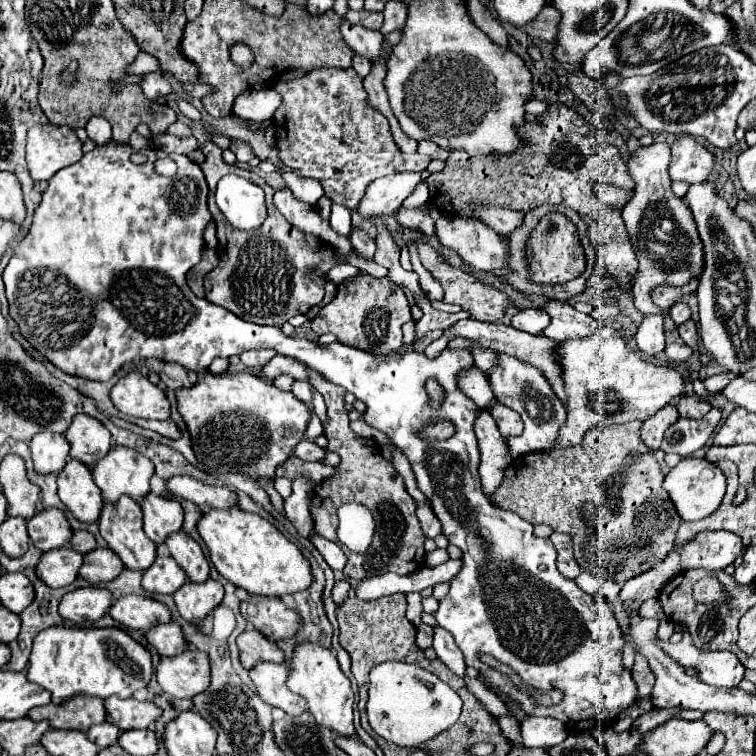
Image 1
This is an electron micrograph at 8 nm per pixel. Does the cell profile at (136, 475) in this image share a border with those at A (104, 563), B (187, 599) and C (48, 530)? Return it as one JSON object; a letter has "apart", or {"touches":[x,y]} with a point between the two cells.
{"A":"apart","B":"apart","C":"apart"}

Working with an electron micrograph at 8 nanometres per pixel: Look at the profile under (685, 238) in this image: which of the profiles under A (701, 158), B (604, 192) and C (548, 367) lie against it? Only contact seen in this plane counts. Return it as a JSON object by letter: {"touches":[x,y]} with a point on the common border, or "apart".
{"A":{"touches":[670,162]},"B":{"touches":[629,200]},"C":"apart"}

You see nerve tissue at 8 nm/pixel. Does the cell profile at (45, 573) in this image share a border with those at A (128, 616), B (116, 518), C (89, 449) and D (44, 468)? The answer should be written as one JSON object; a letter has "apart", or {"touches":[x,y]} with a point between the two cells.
{"A":"apart","B":"apart","C":"apart","D":"apart"}

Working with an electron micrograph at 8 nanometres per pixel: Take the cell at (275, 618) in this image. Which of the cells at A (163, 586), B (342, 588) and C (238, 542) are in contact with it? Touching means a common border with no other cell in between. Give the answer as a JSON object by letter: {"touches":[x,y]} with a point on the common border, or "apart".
{"A":"apart","B":"apart","C":{"touches":[264,595]}}

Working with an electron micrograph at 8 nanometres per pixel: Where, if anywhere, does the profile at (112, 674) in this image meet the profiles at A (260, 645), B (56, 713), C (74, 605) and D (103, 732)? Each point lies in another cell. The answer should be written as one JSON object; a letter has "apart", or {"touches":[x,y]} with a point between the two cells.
{"A":"apart","B":{"touches":[78,694]},"C":{"touches":[76,625]},"D":"apart"}

